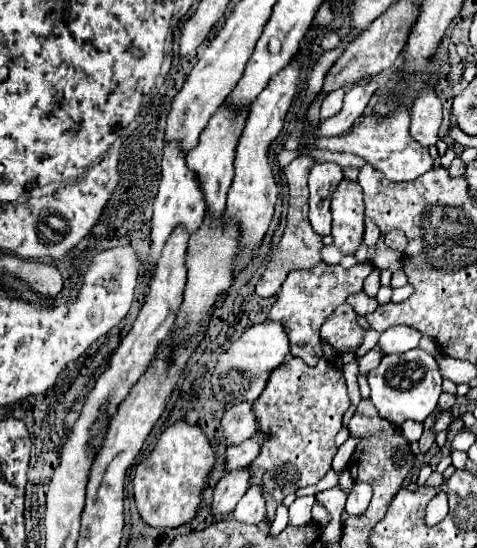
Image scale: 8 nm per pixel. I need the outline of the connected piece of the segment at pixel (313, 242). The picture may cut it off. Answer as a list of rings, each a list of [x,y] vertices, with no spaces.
[[[299,156],[297,160],[293,160],[283,172],[287,178],[287,186],[289,186],[289,212],[287,212],[287,226],[283,232],[283,238],[279,242],[277,254],[273,256],[273,260],[269,262],[267,270],[261,274],[255,292],[259,296],[275,296],[281,288],[281,284],[285,282],[285,276],[289,274],[289,270],[295,268],[311,268],[313,264],[317,264],[321,260],[321,236],[313,230],[311,222],[309,222],[309,192],[307,192],[307,176],[311,172],[313,166],[313,158],[311,156]]]

